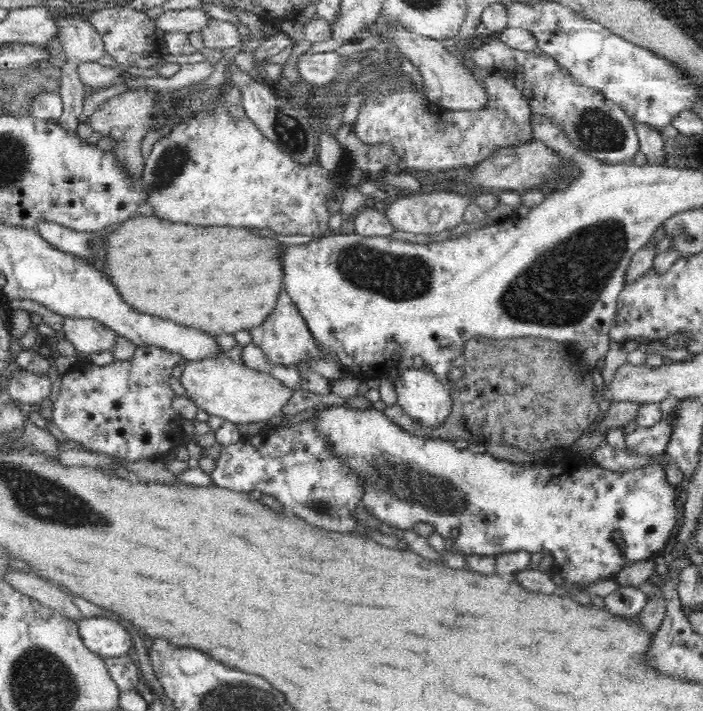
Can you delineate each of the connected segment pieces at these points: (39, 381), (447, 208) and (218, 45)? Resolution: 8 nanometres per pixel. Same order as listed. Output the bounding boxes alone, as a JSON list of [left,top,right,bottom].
[[6,367,53,404],[383,189,469,234],[201,17,242,50]]

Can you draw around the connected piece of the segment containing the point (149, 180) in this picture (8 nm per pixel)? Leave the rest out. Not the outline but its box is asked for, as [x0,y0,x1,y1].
[141,102,335,238]

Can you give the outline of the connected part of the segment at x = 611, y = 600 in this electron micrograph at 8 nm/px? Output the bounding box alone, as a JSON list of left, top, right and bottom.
[604,586,650,616]

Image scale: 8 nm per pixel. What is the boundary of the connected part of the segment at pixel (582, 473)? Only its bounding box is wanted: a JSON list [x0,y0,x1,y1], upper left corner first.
[317,405,678,586]

